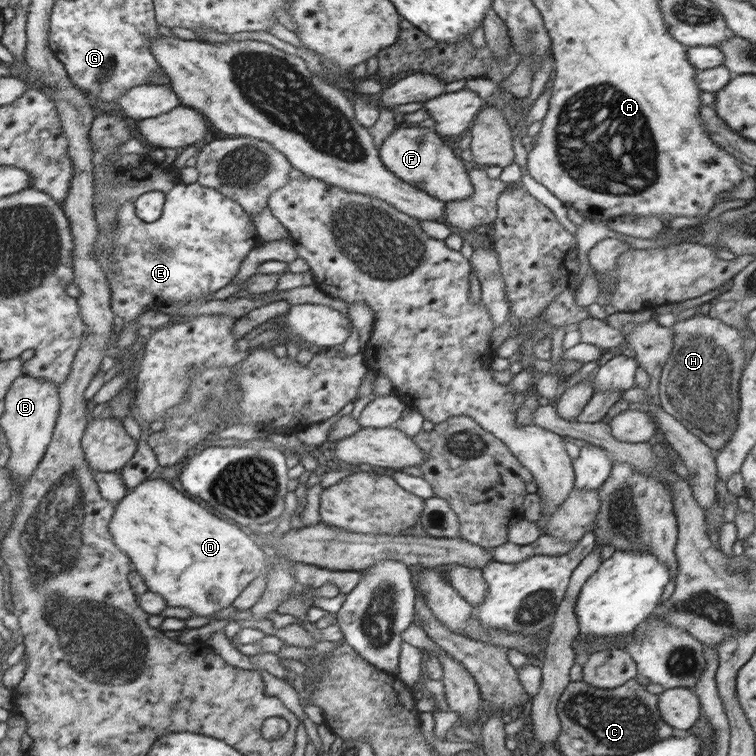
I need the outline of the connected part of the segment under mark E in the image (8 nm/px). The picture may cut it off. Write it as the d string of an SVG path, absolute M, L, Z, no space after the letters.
M178 183L164 194L163 214L153 222L145 222L137 216L135 200L127 202L118 210L114 222L116 245L112 255L100 258L102 268L108 272L112 289L112 311L123 319L124 327L133 323L145 308L154 310L166 302L178 302L207 296L223 288L239 270L239 264L247 253L257 245L256 228L248 212L230 197L205 188L199 184Z

